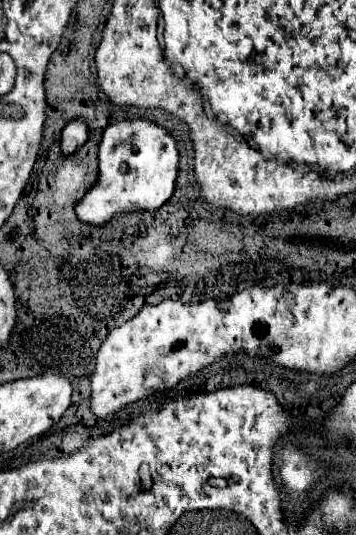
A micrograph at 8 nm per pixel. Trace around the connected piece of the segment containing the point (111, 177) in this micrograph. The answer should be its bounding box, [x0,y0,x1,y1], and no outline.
[75,119,177,227]

